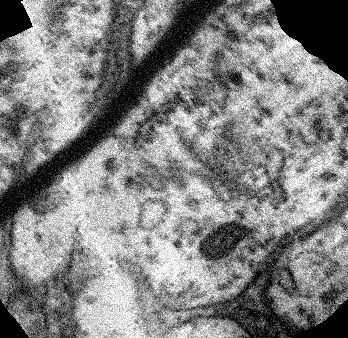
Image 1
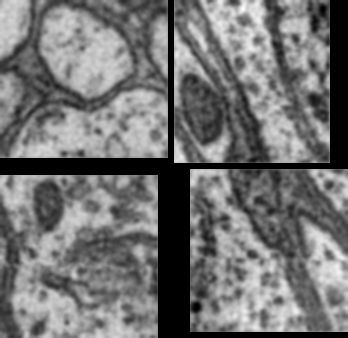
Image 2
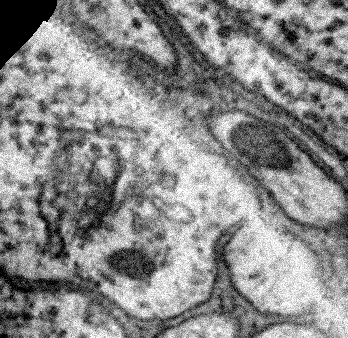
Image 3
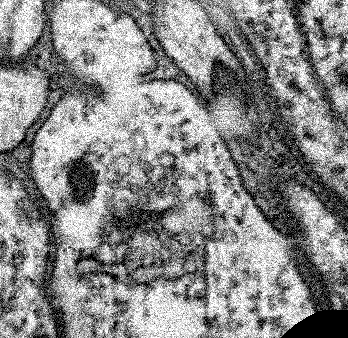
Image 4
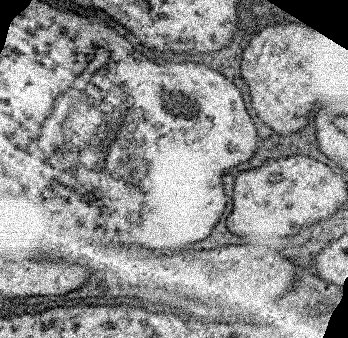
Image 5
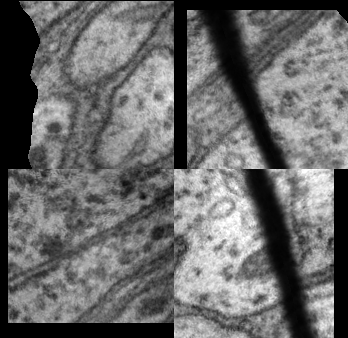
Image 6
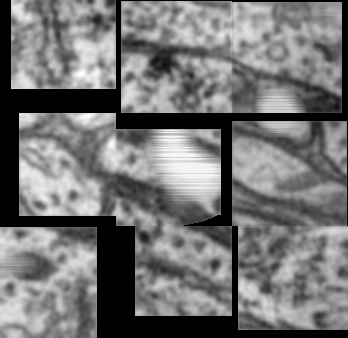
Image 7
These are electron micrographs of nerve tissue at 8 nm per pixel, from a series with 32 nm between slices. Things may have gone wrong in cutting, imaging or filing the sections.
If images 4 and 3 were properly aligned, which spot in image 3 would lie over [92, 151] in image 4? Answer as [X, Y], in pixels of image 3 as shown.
[166, 258]

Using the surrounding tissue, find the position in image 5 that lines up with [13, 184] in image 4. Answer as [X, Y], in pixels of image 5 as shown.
[210, 43]

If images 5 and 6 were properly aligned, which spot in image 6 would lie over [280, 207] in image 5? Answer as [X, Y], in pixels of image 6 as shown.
[146, 101]

